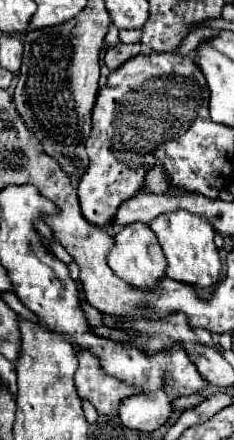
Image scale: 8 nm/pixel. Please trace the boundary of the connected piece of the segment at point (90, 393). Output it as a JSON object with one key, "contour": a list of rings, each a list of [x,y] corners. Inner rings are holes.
{"contour":[[[77,352],[79,368],[75,372],[75,388],[81,400],[87,400],[95,406],[99,414],[105,416],[119,416],[119,404],[127,396],[133,396],[139,392],[135,386],[127,386],[121,380],[115,380],[113,376],[107,376],[89,352]]]}

